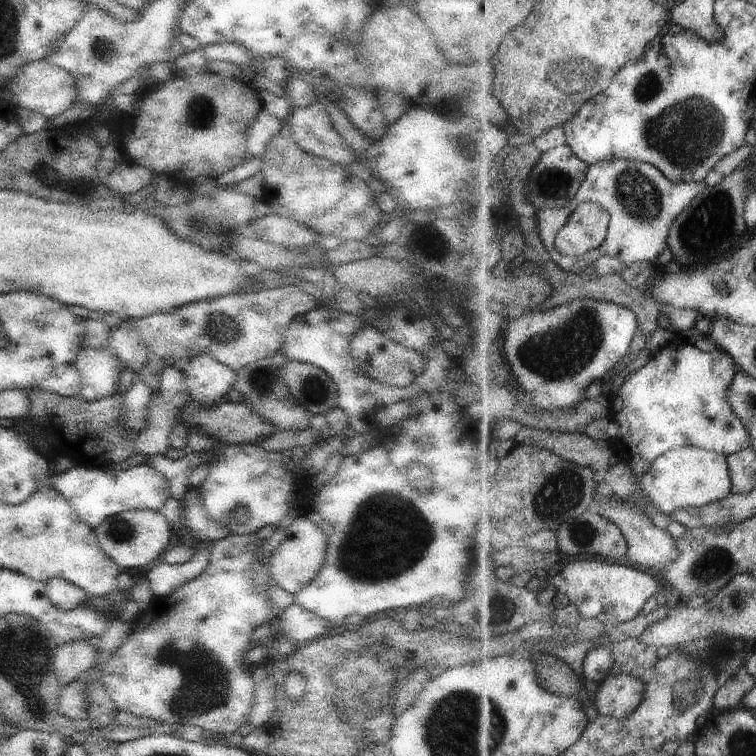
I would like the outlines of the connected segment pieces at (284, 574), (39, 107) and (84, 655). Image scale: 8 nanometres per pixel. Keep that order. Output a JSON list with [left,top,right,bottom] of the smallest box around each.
[[269,514,328,596],[6,59,79,119],[54,641,99,686]]

